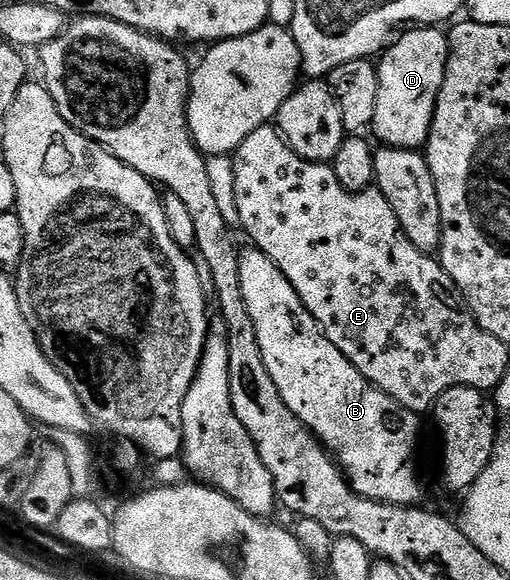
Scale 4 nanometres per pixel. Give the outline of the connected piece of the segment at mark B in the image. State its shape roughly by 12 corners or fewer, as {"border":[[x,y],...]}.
{"border":[[255,248],[242,300],[282,404],[355,494],[417,505],[416,442]]}

